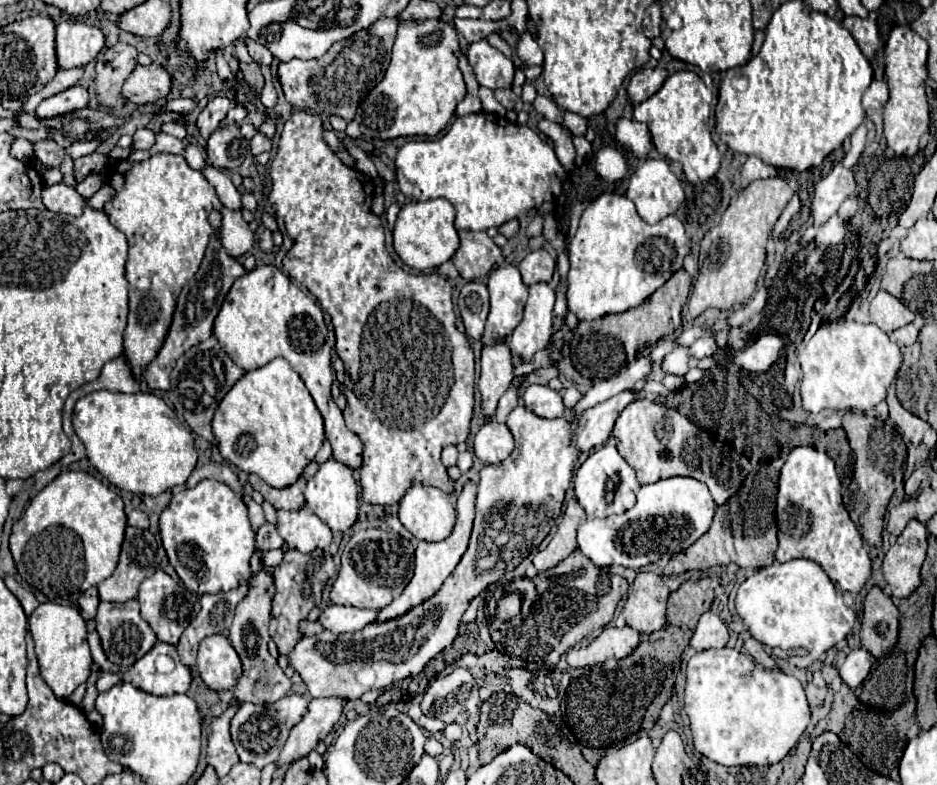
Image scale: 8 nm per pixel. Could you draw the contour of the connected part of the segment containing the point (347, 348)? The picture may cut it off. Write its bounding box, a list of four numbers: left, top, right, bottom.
[269,111,475,505]

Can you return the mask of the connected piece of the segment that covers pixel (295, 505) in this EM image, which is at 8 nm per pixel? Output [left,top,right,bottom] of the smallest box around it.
[249,460,317,510]

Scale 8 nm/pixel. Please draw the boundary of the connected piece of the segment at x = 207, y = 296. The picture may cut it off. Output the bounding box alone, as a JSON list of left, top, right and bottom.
[145,211,245,389]

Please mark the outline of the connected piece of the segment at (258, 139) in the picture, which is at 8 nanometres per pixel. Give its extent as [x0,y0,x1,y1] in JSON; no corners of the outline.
[251,133,271,155]

